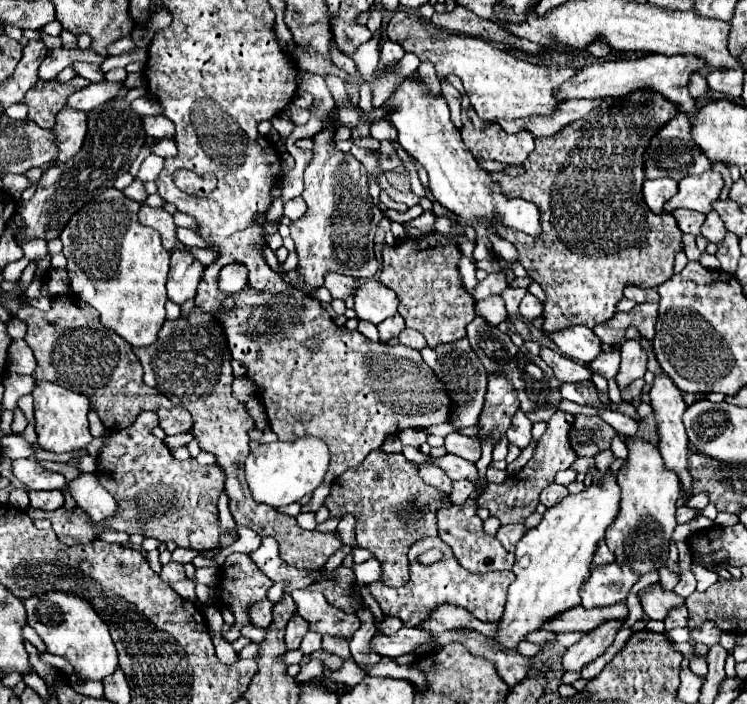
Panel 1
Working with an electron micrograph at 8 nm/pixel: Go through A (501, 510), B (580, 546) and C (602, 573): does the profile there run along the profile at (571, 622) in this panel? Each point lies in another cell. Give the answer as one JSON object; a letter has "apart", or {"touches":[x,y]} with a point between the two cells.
{"A":"apart","B":{"touches":[560,613]},"C":{"touches":[601,606]}}

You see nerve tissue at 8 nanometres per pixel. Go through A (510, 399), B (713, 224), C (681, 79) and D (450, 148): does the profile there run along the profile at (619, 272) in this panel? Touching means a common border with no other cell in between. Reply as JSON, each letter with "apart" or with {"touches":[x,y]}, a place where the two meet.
{"A":"apart","B":"apart","C":{"touches":[654,92]},"D":{"touches":[521,199]}}

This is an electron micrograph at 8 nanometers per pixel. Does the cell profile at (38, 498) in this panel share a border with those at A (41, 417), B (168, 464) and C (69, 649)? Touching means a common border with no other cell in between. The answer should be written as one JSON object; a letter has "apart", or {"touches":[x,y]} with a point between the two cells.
{"A":"apart","B":{"touches":[45,509]},"C":"apart"}

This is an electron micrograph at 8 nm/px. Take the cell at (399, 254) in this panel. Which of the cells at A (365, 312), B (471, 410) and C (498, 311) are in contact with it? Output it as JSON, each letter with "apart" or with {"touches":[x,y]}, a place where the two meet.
{"A":{"touches":[393,291]},"B":{"touches":[446,343]},"C":{"touches":[473,308]}}

